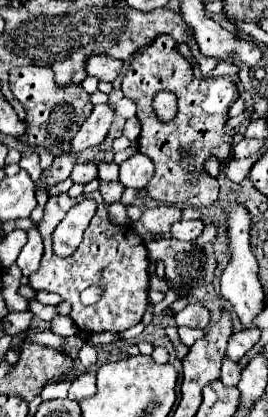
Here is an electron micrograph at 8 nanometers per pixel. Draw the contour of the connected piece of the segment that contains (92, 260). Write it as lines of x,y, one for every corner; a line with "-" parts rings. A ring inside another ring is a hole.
99,190
91,194
81,194
77,198
71,198
69,194
57,194
57,204
45,204
45,216
39,222
39,232
45,244
41,268
29,276
29,284
33,290
45,290
55,292
63,296
67,302
71,302
73,312
71,320
79,326
83,332
123,332
137,322
141,322
141,316
145,308
149,306
147,300
147,288
149,288
149,254
145,248
145,240
135,232
129,224
115,224
109,220
107,206
101,200
-
85,198
93,198
99,202
97,214
93,216
89,228
83,234
83,242
77,248
77,252
71,258
59,258
53,254
51,248
51,234
55,226
65,218
67,210
75,204
79,204
-
91,284
101,284
105,288
101,300
93,306
83,306
79,300
79,292
85,290

